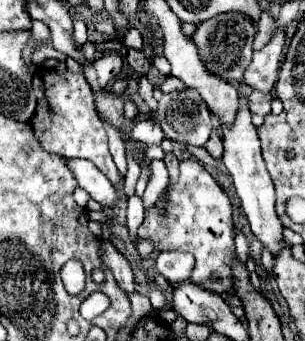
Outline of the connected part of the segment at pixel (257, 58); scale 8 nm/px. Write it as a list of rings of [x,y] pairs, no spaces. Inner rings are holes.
[[[276,29],[272,39],[266,43],[266,47],[254,51],[254,59],[244,73],[244,83],[248,83],[252,89],[270,93],[278,79],[284,45],[286,45],[286,33],[284,29]]]

